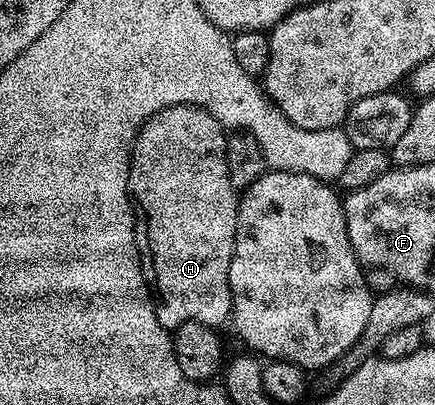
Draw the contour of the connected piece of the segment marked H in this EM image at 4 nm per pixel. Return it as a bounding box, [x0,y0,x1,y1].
[128,103,240,329]

